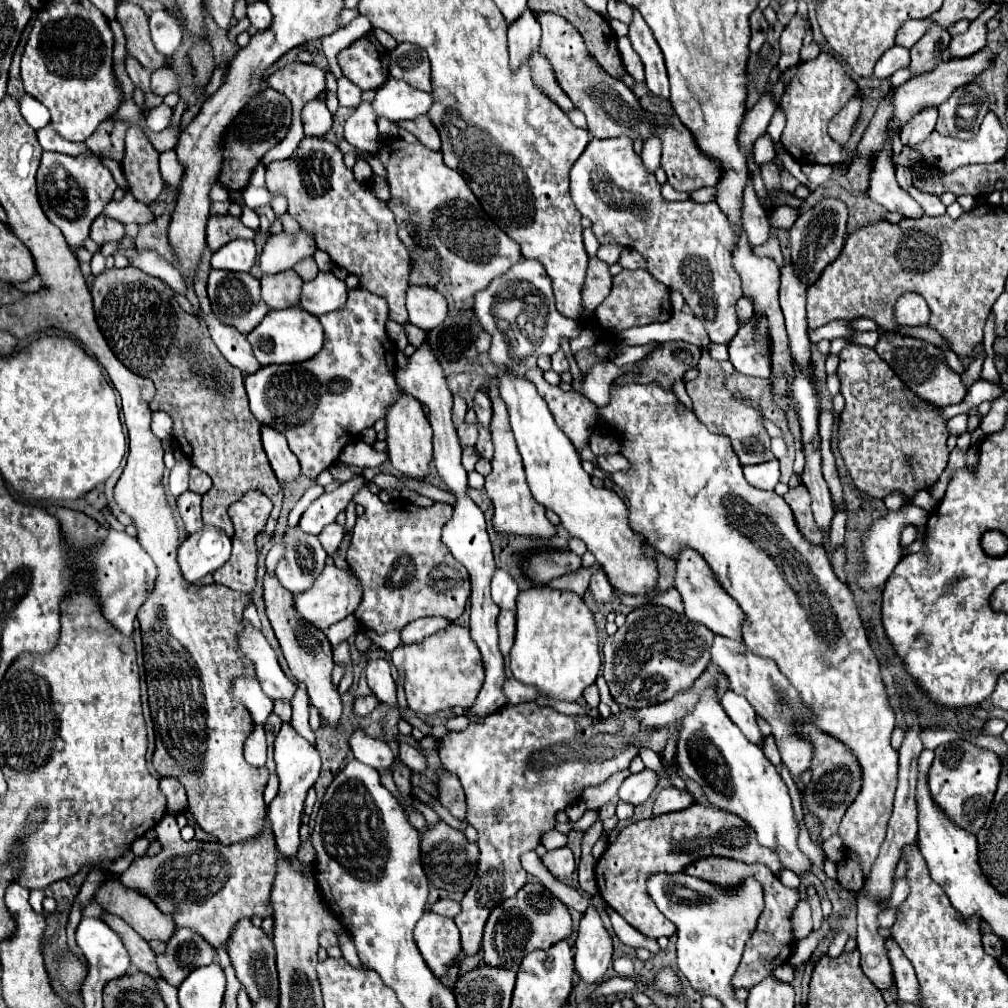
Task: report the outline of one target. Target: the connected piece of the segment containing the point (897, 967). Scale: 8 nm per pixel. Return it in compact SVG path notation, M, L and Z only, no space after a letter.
M887 938L887 952L891 966L895 970L895 980L897 980L897 998L901 1002L909 1002L919 1006L919 980L915 976L915 970L911 962L905 958L903 950L897 946L893 938Z

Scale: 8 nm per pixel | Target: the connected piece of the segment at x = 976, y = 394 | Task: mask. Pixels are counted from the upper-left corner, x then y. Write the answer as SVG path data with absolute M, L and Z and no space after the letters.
M977 380L977 382L973 382L973 384L969 386L969 392L967 392L965 400L959 402L959 404L955 404L955 406L945 408L945 410L943 410L943 416L949 420L949 418L953 418L953 416L957 416L957 414L969 412L969 410L977 408L981 402L997 398L1001 392L1003 392L1003 388L1001 388L999 384L993 384L993 382L987 382L987 380Z

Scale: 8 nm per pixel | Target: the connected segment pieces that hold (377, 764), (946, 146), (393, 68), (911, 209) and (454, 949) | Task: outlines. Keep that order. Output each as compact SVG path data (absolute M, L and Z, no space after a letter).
M355 732L351 736L351 748L353 748L353 754L359 762L363 764L371 764L373 768L379 770L379 778L381 778L381 784L393 794L398 797L399 792L395 788L395 782L391 778L391 772L387 772L387 768L391 768L393 764L393 750L389 748L387 742L377 742L369 736L365 736L363 732Z
M987 112L987 116L981 122L979 134L975 138L971 138L971 140L959 140L959 138L951 138L951 136L941 136L939 132L933 130L933 134L927 140L923 140L923 142L919 142L915 146L909 146L909 148L919 152L927 166L935 166L943 174L949 174L955 168L965 166L965 164L981 164L981 162L1001 160L1005 156L1005 152L1007 152L1007 134L1005 134L999 118L993 112Z
M399 44L389 56L389 74L401 78L413 88L431 92L431 66L427 52L415 44Z
M891 134L883 146L883 150L873 160L869 198L885 206L889 212L899 212L905 218L921 218L923 208L897 184L895 166L891 162Z
M425 912L415 926L413 940L435 978L447 976L461 952L459 930L455 922L433 912Z

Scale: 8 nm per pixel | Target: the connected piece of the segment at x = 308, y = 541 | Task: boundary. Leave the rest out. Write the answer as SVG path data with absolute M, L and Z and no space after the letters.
M299 526L287 528L283 540L285 552L283 558L277 562L275 574L287 590L299 594L307 590L321 574L327 554L321 548L317 536L305 534Z

